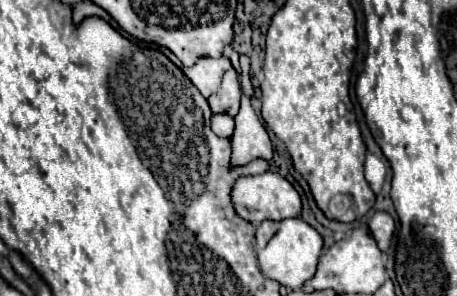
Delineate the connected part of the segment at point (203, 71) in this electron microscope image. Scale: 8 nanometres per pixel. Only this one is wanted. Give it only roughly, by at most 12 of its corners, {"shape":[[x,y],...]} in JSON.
{"shape":[[169,49],[180,67],[206,97],[212,113],[230,117],[240,107],[238,75],[224,57],[202,57],[184,67]]}

